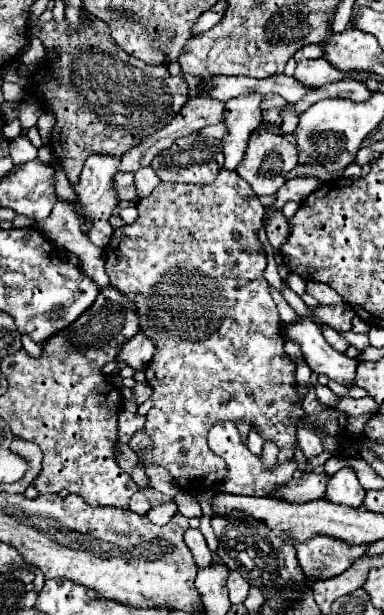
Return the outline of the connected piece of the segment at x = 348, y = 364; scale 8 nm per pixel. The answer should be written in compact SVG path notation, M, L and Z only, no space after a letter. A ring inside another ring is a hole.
M302 317L302 321L286 325L286 337L302 347L302 355L312 371L324 373L332 381L352 387L360 359L350 359L344 353L334 351L324 341L320 329L322 329L320 325Z

